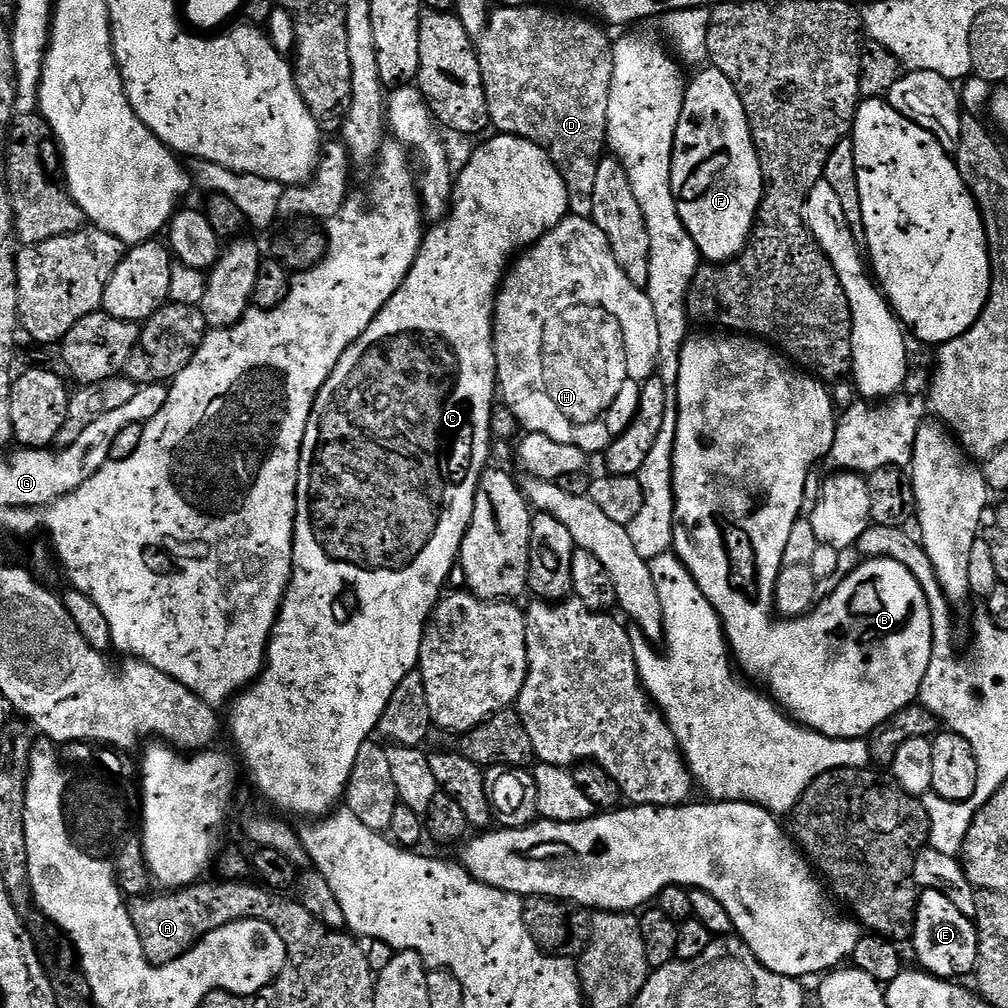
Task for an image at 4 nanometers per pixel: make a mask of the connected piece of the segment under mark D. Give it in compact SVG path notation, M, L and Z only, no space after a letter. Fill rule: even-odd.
M501 6L501 8L493 7L488 18L488 25L485 26L483 34L475 41L474 47L476 49L476 57L480 63L482 82L486 90L486 106L488 107L488 119L491 127L497 133L506 136L517 136L518 138L537 144L556 163L561 175L564 176L568 183L569 193L573 197L576 197L582 195L583 192L584 195L591 193L594 158L603 157L606 152L606 141L608 138L608 95L610 94L614 44L611 39L608 41L607 34L603 32L605 29L599 23L593 22L583 15L573 14L568 10L563 11L555 12L552 8L531 8L531 6L522 8L510 8L507 6Z

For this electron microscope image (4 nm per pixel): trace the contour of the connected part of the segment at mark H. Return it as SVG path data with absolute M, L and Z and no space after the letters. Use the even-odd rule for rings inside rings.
M587 215L565 216L561 224L549 228L541 240L519 253L497 291L492 309L492 350L496 356L499 395L502 400L504 396L505 406L524 430L546 434L554 442L578 446L589 454L603 453L612 445L612 439L636 415L636 372L640 378L649 375L648 367L656 356L656 348L656 319L647 291L626 278L610 250L606 234ZM526 354L546 354L562 360L560 364L548 364L550 370L544 364L540 386L546 396L528 390L538 386L528 384L536 380L526 378Z

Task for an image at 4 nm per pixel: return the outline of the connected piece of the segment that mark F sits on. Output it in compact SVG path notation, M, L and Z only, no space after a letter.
M711 66L705 68L705 72L687 81L684 90L682 112L672 142L670 186L678 218L688 231L696 251L705 261L723 262L734 259L748 242L748 235L756 222L756 212L760 209L760 199L764 196L764 175L744 107L730 78Z

